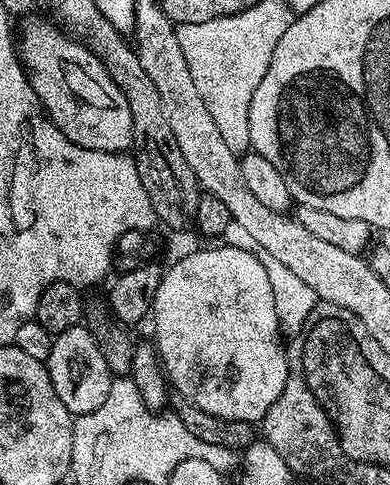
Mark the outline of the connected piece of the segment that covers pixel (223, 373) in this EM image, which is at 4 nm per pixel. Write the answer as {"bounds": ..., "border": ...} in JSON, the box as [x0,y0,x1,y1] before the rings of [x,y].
{"bounds":[152,244,288,424],"border":[[[214,244],[211,250],[194,250],[191,254],[183,256],[179,262],[174,262],[165,267],[160,288],[156,288],[156,300],[152,311],[152,322],[154,318],[154,330],[158,333],[156,342],[160,350],[160,357],[171,371],[178,370],[178,382],[176,389],[196,406],[203,409],[212,416],[222,418],[225,422],[249,422],[251,424],[261,423],[262,417],[276,404],[280,392],[284,392],[284,384],[288,380],[288,350],[284,345],[284,335],[278,328],[275,303],[272,296],[271,283],[268,275],[264,272],[264,265],[260,264],[252,252],[246,252],[241,248],[234,248],[225,244]]]}

